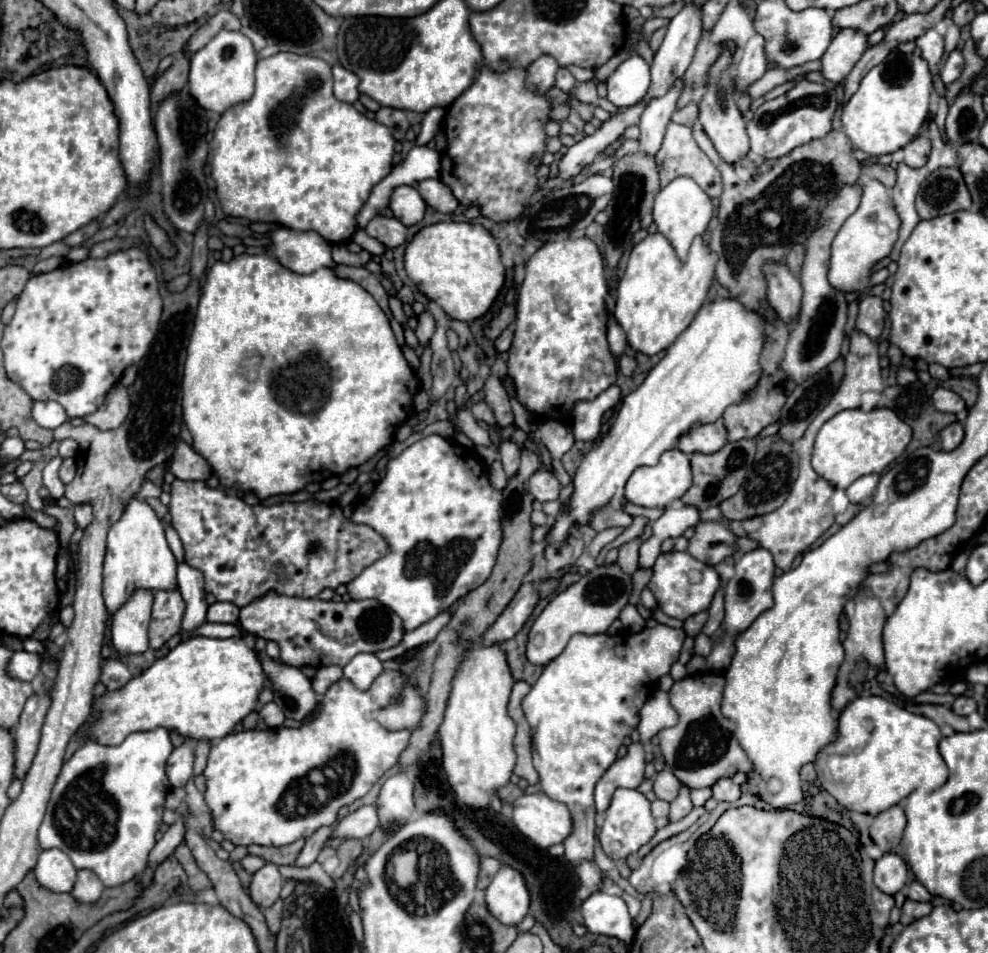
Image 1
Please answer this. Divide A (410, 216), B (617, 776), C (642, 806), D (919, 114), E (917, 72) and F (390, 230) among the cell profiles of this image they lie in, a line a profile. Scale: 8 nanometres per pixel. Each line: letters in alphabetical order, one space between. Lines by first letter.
A
B
C
D E
F

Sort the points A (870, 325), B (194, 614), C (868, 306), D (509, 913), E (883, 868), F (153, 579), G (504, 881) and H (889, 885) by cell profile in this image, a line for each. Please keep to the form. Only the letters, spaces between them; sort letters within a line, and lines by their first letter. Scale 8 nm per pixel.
A C
B
D G
E H
F

